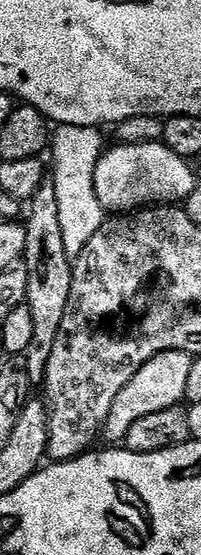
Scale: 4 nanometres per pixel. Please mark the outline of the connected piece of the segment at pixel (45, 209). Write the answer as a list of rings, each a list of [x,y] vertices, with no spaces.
[[[44,181],[29,201],[28,207],[30,210],[28,212],[27,209],[24,222],[27,230],[24,267],[28,274],[26,303],[31,311],[31,317],[34,318],[34,336],[24,353],[24,359],[26,359],[24,372],[28,382],[38,388],[45,380],[50,353],[54,350],[54,341],[58,336],[58,330],[61,329],[66,306],[69,305],[73,263],[62,237],[61,214],[53,181]]]

